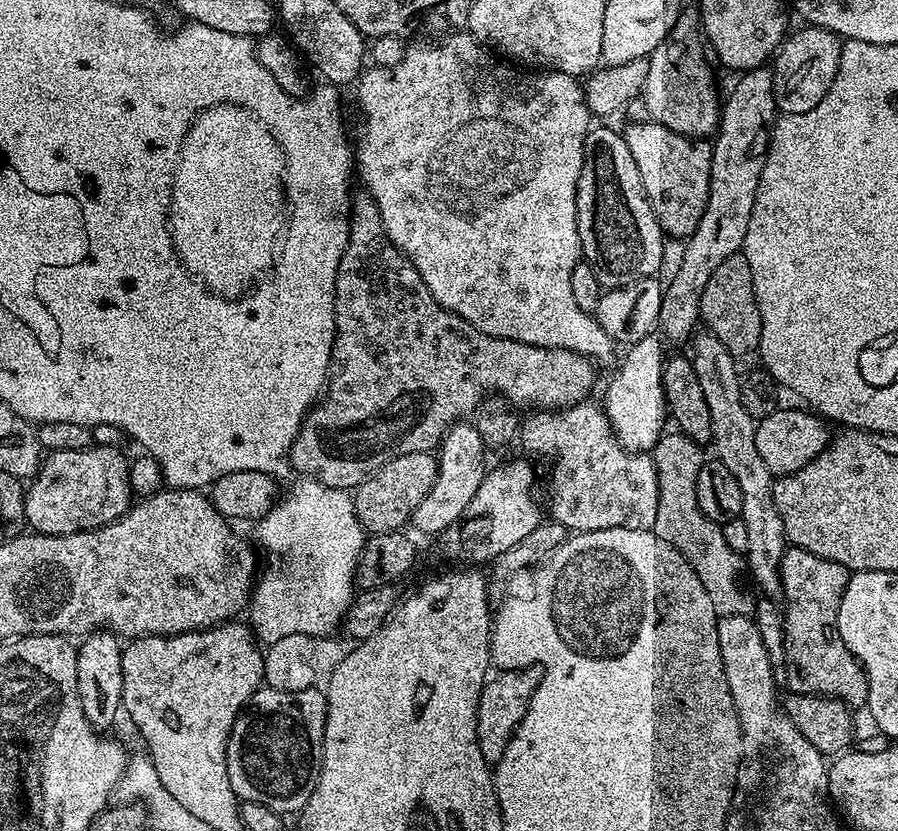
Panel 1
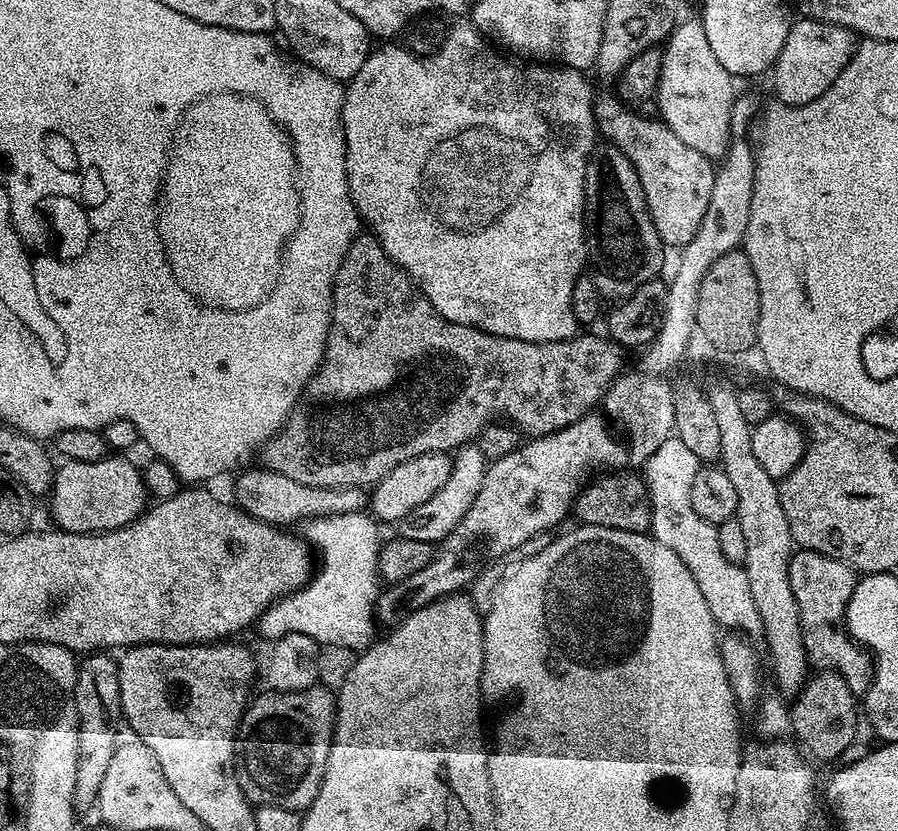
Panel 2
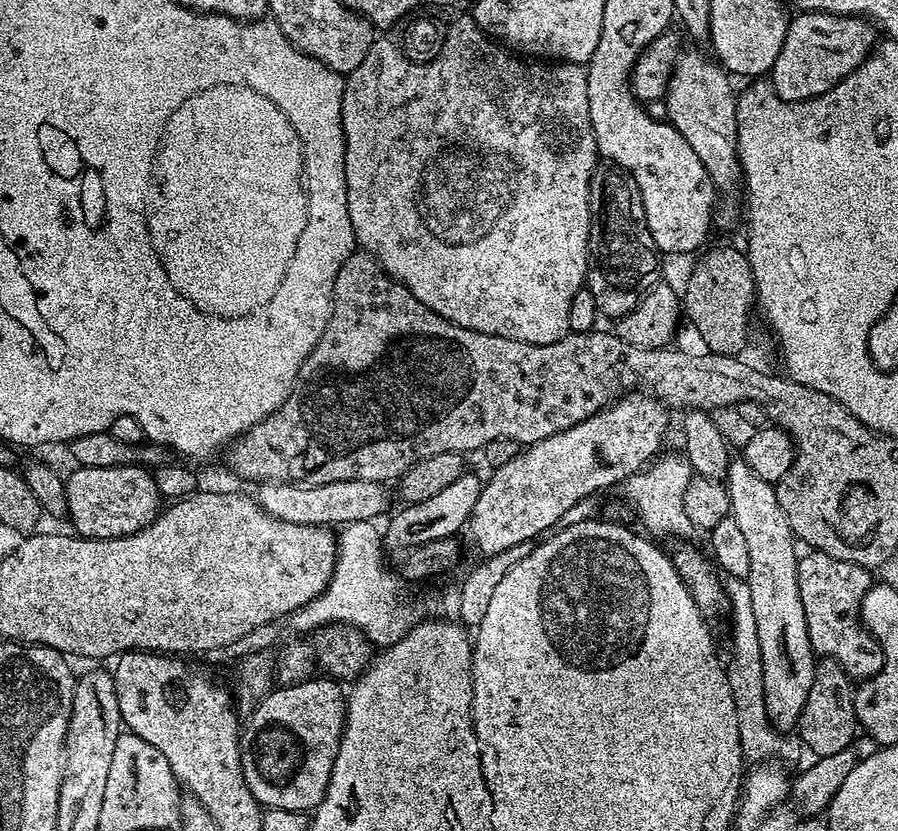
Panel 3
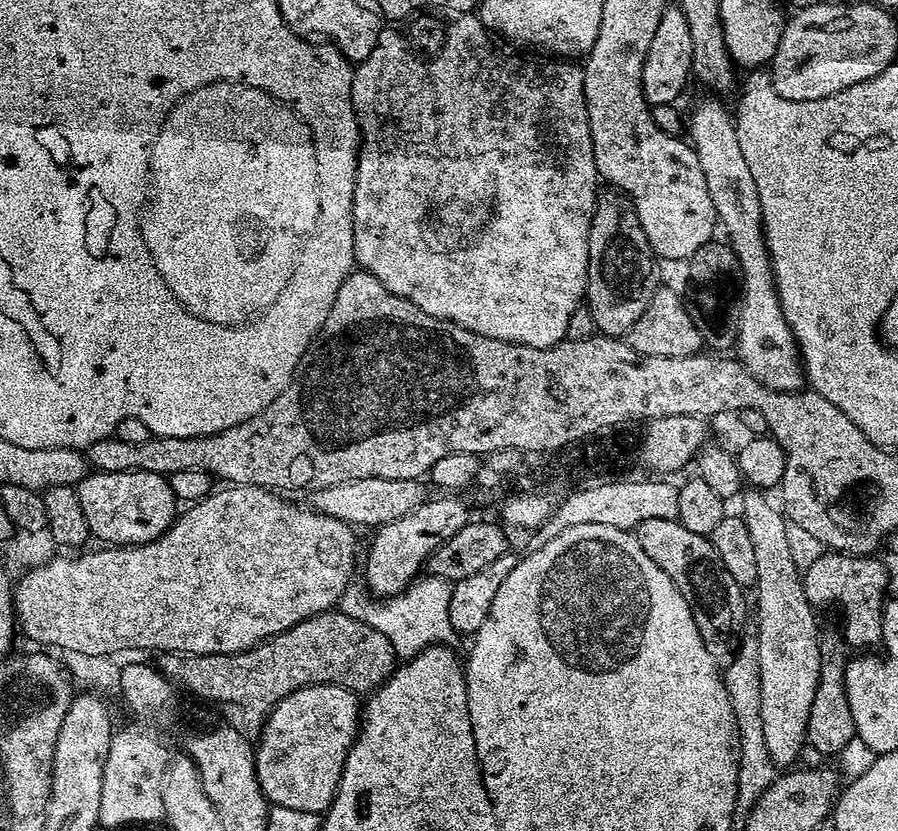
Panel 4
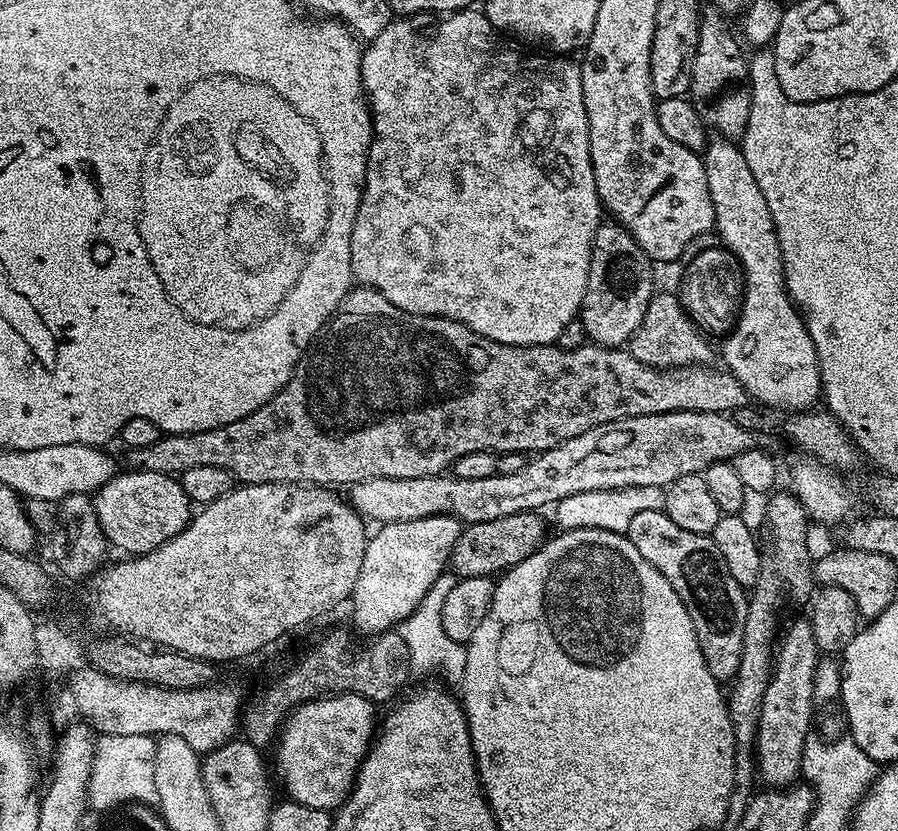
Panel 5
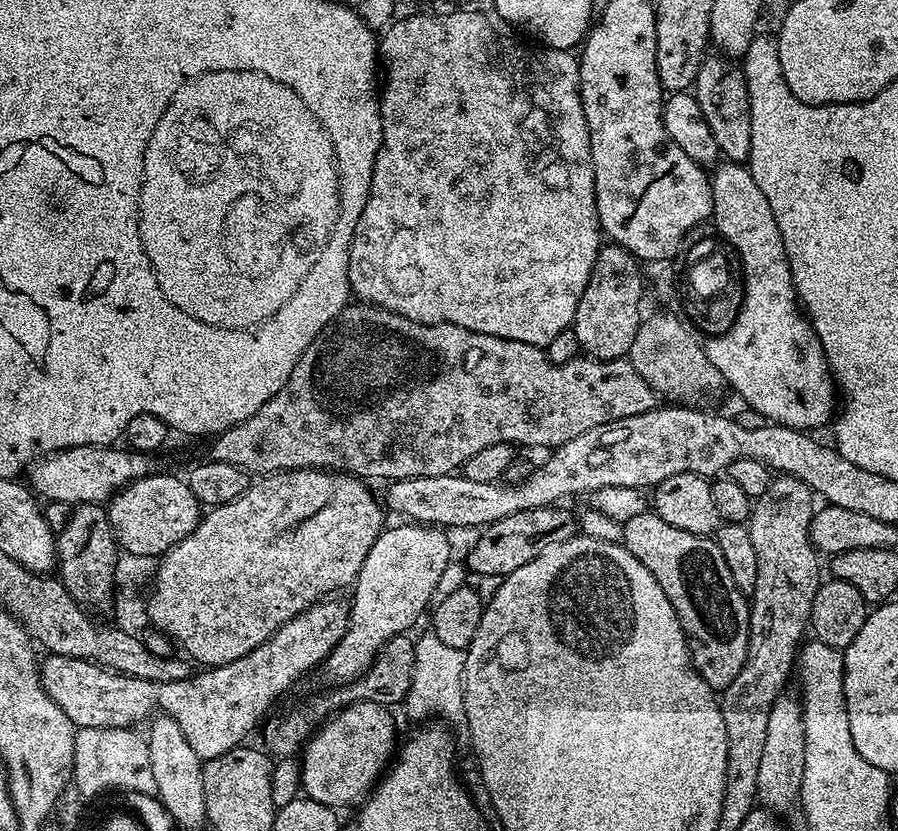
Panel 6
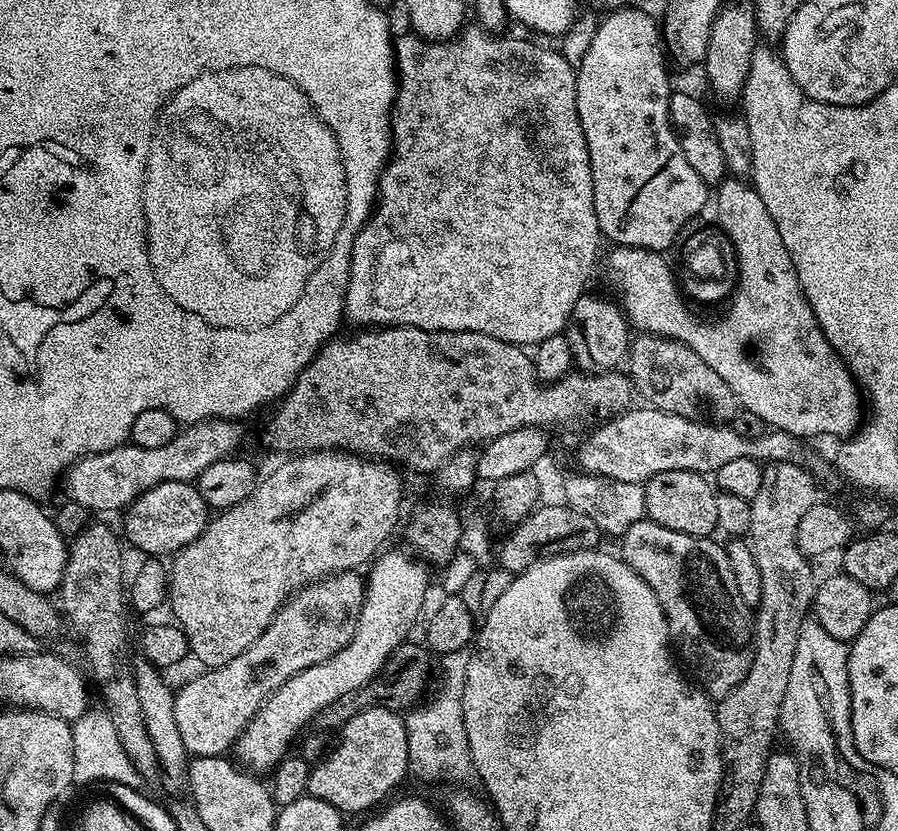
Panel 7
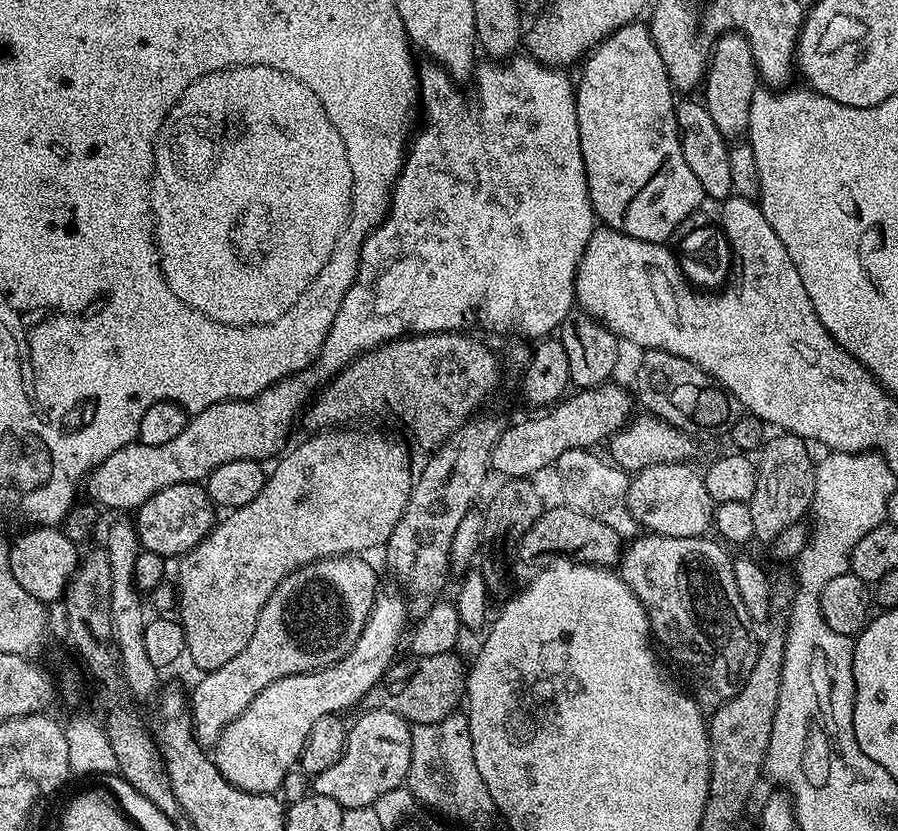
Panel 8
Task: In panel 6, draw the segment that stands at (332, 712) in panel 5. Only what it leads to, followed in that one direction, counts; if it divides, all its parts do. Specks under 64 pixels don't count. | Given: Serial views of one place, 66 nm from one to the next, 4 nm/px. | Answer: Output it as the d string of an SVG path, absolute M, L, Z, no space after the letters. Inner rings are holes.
M358 700L321 724L299 757L300 784L307 799L337 810L355 809L367 800L398 748L396 724L388 712L385 705Z

